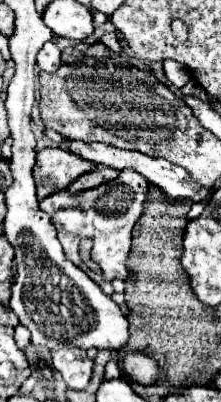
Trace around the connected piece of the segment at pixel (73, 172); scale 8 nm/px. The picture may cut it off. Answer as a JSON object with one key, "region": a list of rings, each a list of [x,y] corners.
{"region":[[[44,148],[36,152],[36,166],[34,166],[34,180],[38,198],[54,194],[66,188],[74,178],[84,172],[90,172],[94,166],[72,152],[62,148]]]}

